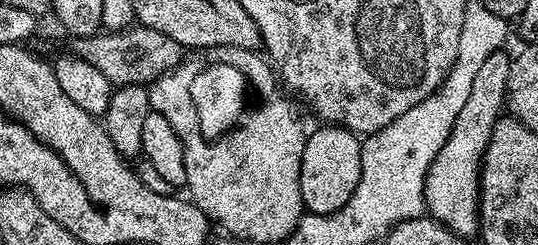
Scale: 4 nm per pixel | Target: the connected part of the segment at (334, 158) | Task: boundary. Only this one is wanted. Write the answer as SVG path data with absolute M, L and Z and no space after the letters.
M320 125L320 130L307 134L307 143L301 156L301 200L308 214L332 214L344 209L361 180L360 139L344 126Z

